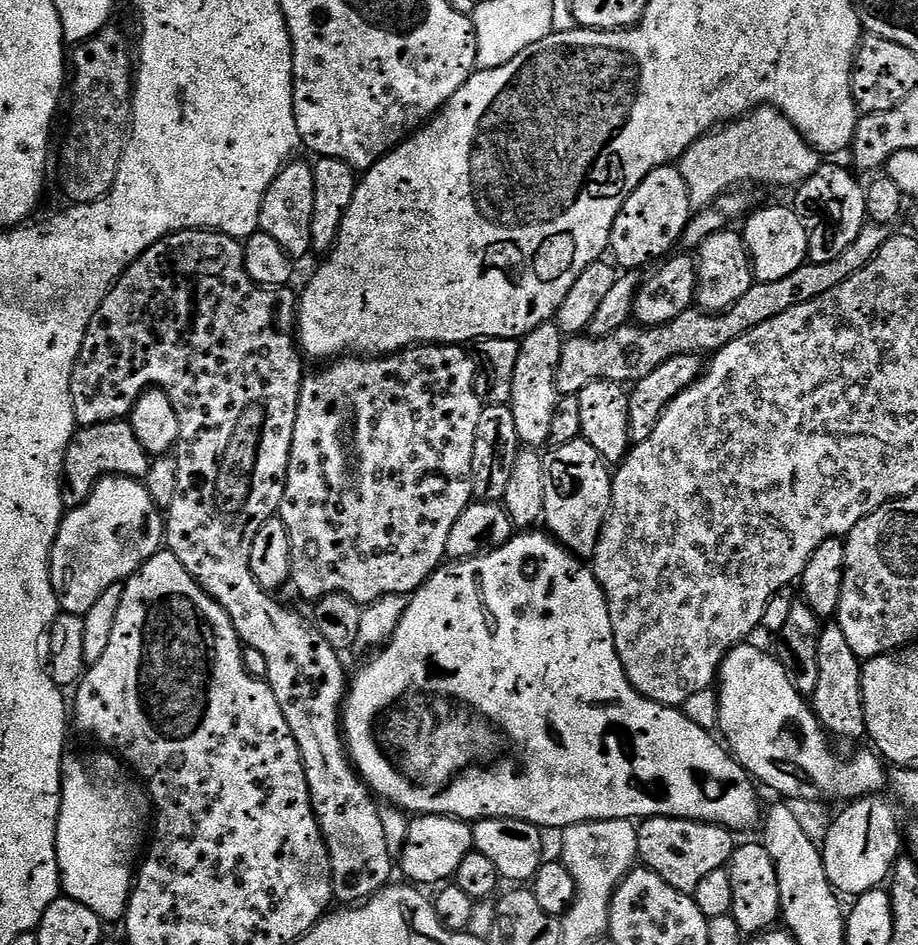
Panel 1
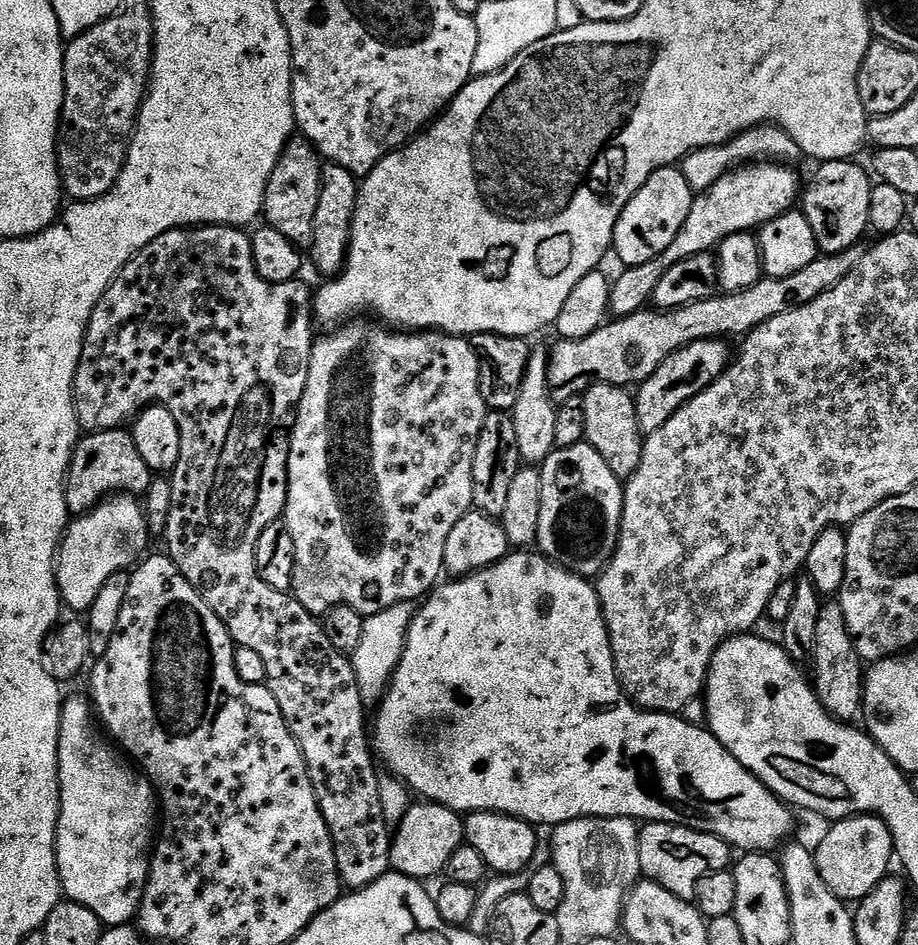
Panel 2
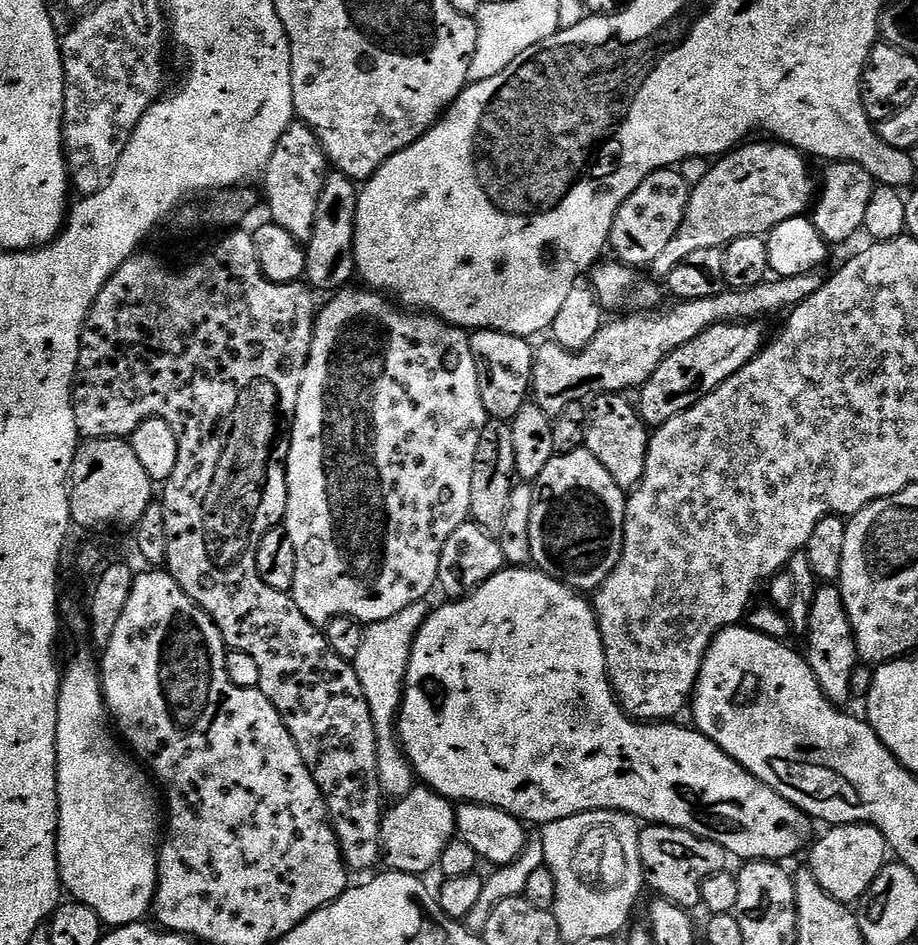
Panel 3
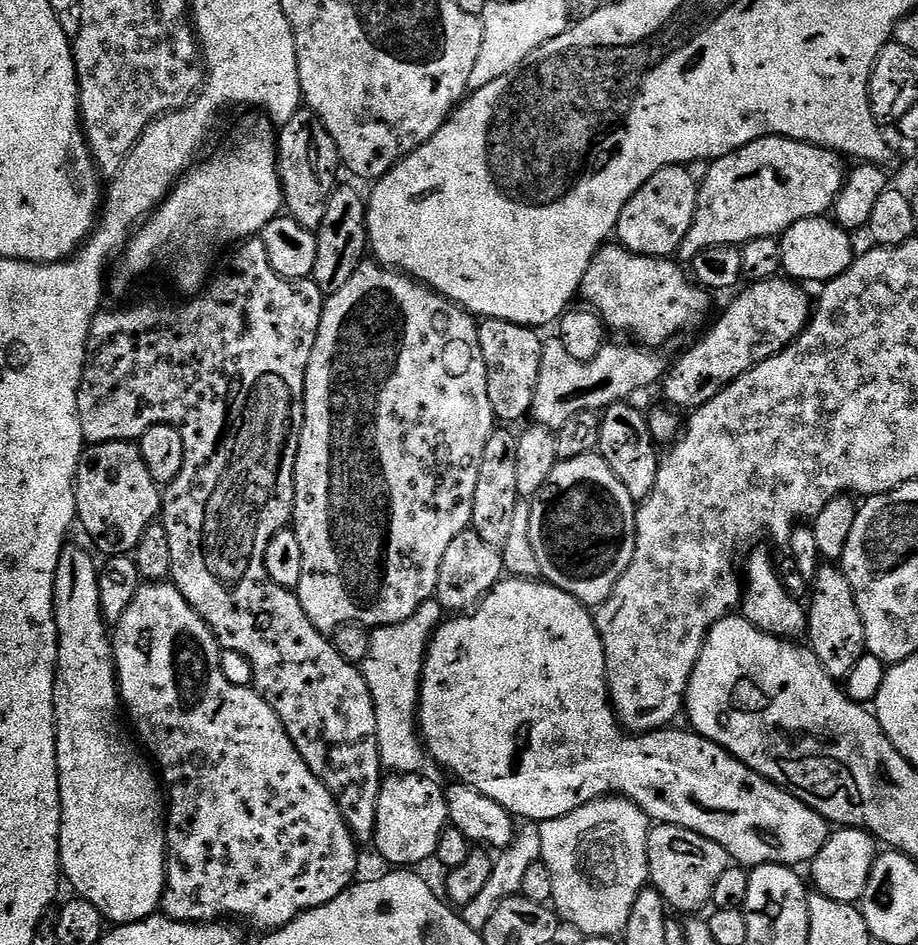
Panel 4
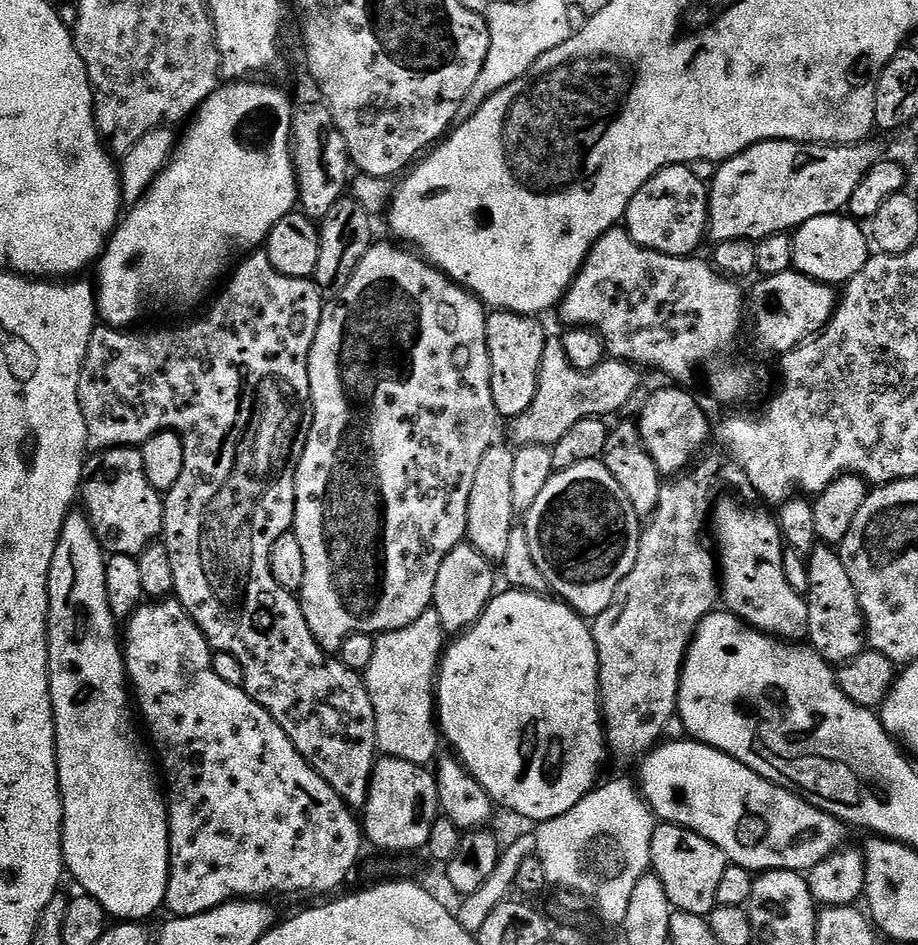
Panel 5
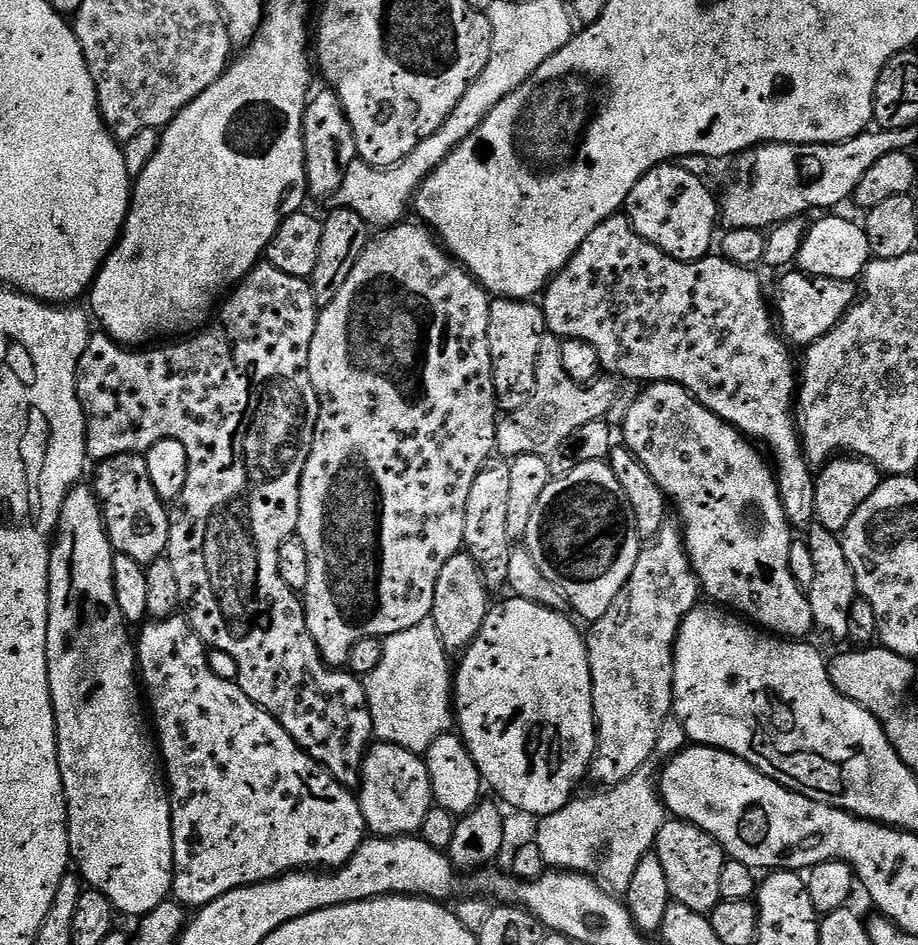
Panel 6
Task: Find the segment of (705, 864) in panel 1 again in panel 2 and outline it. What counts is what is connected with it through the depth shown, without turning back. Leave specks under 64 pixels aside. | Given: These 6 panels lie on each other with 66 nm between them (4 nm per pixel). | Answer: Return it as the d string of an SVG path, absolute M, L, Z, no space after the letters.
M648 822L640 828L638 862L643 879L666 886L670 894L678 894L678 898L683 900L695 901L698 878L706 878L706 874L711 872L725 871L733 860L733 849L726 841L714 834L694 830L687 824Z

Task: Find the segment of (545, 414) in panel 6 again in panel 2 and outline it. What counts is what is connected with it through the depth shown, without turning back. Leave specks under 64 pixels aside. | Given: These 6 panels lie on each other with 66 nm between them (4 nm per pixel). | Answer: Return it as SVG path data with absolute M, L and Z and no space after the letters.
M860 246L847 248L833 256L820 254L806 266L806 270L798 270L798 274L777 280L762 278L743 292L724 292L711 300L671 310L641 310L632 316L609 319L586 338L557 339L548 357L548 389L552 399L563 402L583 396L586 389L595 384L639 386L658 370L658 366L662 366L662 362L666 362L666 358L670 358L670 354L674 354L674 350L682 350L682 346L690 346L690 342L724 340L728 336L743 338L758 326L770 322L770 318L806 306L838 286L838 282L862 262L864 254L865 249Z

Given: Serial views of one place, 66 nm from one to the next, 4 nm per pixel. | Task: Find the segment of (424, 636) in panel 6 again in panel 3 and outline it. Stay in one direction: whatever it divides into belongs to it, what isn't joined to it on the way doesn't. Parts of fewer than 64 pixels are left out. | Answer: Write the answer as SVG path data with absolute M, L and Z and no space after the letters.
M419 600L406 606L406 610L398 610L398 614L394 614L392 618L367 625L362 646L358 650L358 658L354 661L356 673L362 682L362 690L366 694L374 718L380 790L388 798L399 798L410 794L418 784L418 777L412 771L412 763L400 747L398 717L400 704L404 701L404 679L410 666L412 644L416 640L418 630L432 613L432 609L433 605L428 600Z

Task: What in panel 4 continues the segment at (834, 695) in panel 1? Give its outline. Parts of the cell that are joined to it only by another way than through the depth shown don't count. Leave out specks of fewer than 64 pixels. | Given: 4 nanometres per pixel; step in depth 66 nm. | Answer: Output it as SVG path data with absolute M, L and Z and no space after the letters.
M821 566L816 572L816 577L810 584L810 595L806 600L806 615L808 626L806 629L807 647L822 662L826 674L830 674L833 680L843 682L847 680L850 670L854 670L858 658L866 655L866 626L862 626L862 614L858 610L858 602L854 598L854 590L846 578L843 567Z

